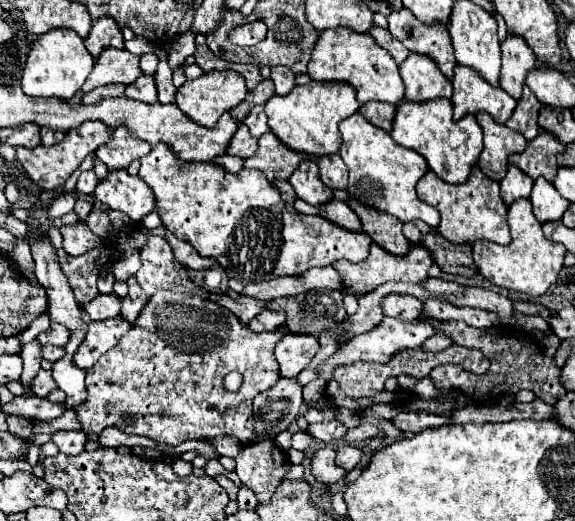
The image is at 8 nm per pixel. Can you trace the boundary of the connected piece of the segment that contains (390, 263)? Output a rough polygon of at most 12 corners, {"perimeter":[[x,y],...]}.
{"perimeter":[[377,244],[357,264],[333,262],[345,292],[389,280],[419,284],[433,260],[423,246],[393,256]]}

